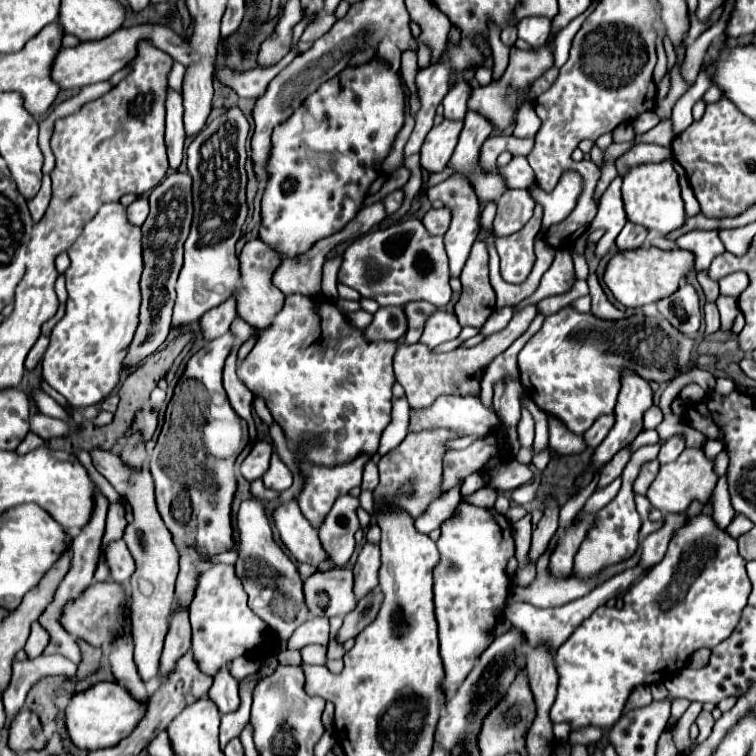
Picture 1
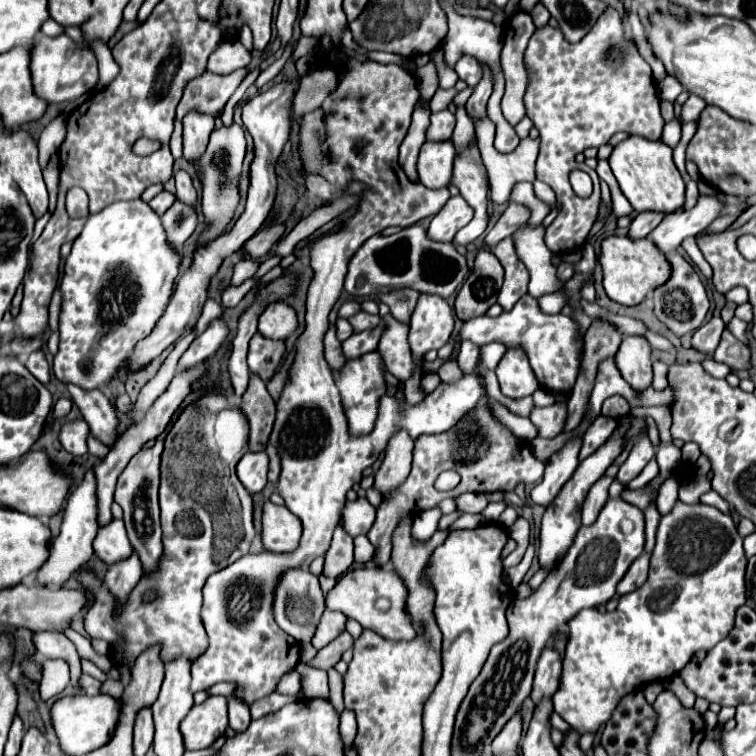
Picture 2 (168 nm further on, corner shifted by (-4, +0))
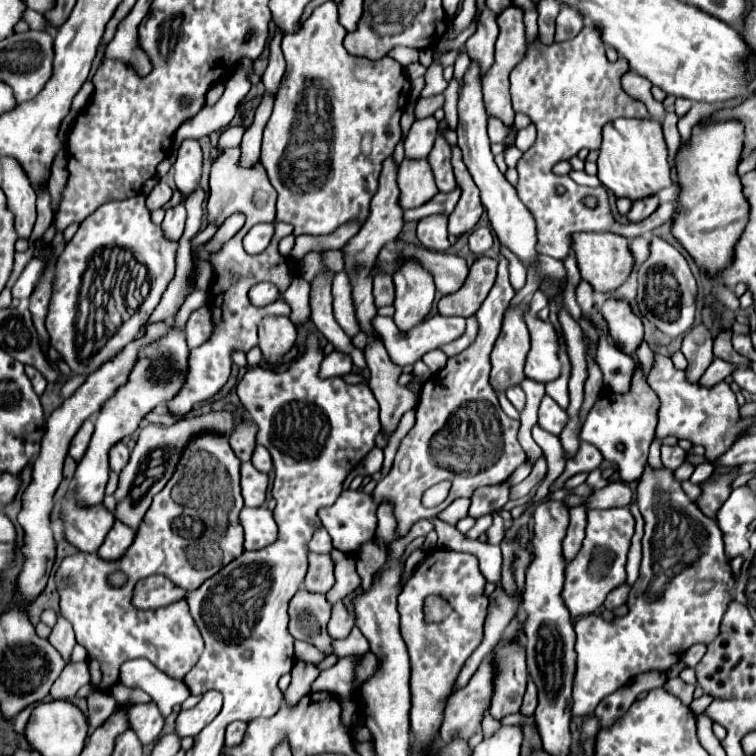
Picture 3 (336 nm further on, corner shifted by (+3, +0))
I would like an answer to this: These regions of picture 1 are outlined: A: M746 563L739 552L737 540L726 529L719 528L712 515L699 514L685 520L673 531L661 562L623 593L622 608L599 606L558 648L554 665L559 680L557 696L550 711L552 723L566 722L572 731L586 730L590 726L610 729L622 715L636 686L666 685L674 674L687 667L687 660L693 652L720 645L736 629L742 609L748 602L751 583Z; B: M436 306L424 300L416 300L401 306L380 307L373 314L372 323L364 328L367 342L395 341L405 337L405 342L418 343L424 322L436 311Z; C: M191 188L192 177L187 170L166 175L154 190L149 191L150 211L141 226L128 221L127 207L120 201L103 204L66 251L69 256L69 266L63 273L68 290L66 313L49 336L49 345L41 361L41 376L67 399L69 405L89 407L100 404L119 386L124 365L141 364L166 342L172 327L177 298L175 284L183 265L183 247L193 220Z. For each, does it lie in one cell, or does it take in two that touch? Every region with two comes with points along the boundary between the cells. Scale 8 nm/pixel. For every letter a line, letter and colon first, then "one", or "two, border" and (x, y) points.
A: one
B: two, border (403, 307), (406, 319), (405, 336)
C: two, border (141, 226), (143, 267), (139, 279), (139, 321), (123, 359), (123, 365)

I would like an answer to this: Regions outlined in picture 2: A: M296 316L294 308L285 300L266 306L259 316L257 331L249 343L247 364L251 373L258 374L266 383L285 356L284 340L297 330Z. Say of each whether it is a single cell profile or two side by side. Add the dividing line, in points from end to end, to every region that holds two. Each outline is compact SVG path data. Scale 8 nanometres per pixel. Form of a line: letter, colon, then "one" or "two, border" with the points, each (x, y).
A: two, border (256, 331), (259, 331), (265, 337), (281, 339), (283, 341)

